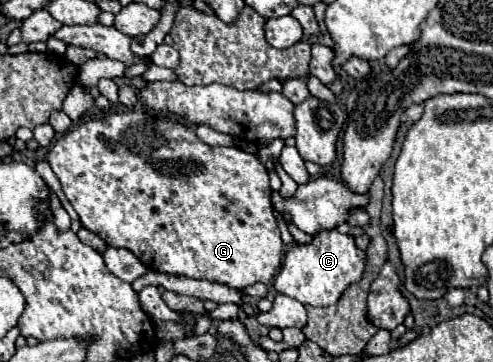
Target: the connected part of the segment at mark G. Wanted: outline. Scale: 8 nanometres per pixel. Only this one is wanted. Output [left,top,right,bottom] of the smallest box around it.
[48,110,284,290]

